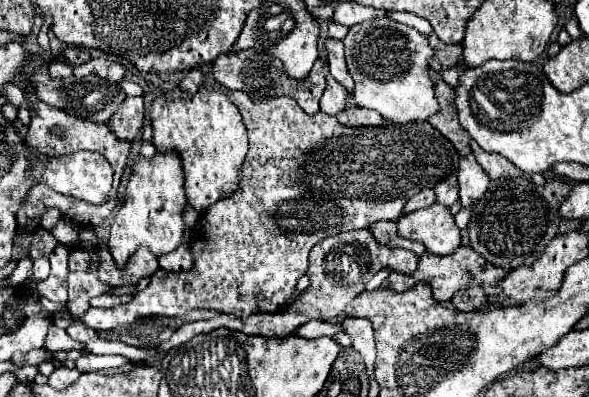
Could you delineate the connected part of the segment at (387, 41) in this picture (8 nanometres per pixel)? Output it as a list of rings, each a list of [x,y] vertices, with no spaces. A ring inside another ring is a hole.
[[[388,17],[370,19],[350,27],[350,33],[344,37],[344,47],[348,71],[356,81],[352,99],[358,107],[374,109],[382,113],[384,119],[390,119],[394,123],[426,121],[430,115],[438,113],[434,81],[428,73],[428,61],[432,59],[434,49],[428,45],[428,39],[416,29],[396,23]],[[360,61],[366,65],[364,71],[358,69]]]

